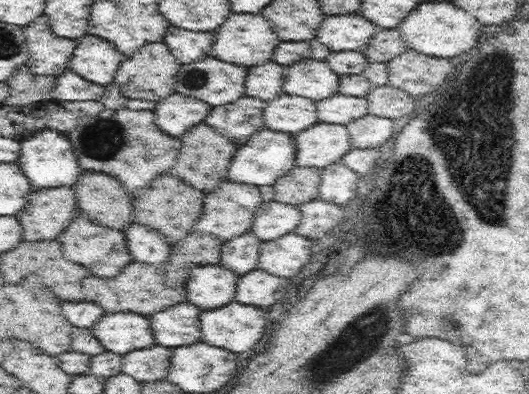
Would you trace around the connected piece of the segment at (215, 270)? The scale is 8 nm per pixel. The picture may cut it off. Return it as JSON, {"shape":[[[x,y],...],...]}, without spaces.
{"shape":[[[219,265],[199,266],[191,272],[187,282],[189,302],[197,308],[217,310],[235,299],[241,277]]]}

